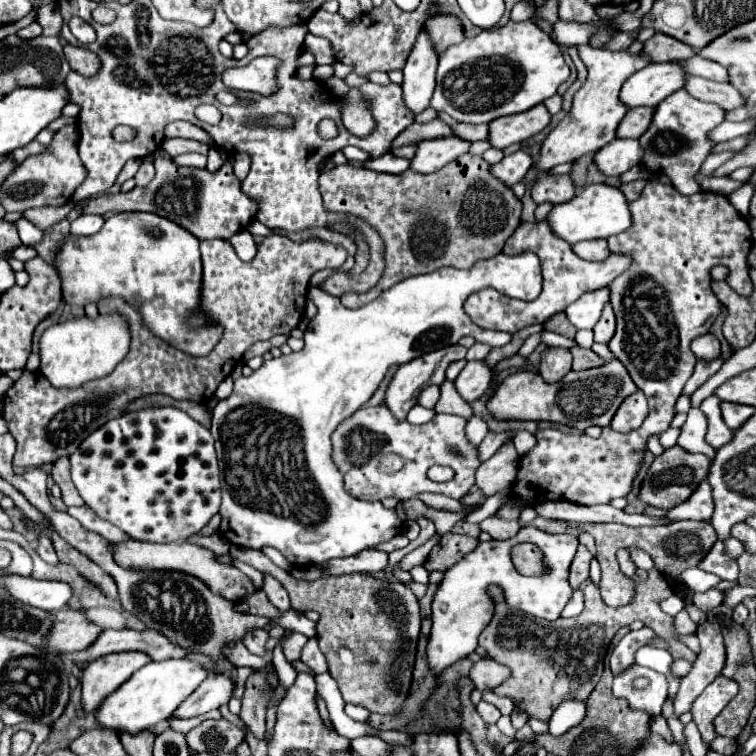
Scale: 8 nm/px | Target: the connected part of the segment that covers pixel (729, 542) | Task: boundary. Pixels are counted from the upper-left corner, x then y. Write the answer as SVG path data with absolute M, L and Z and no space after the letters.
M732 536L725 540L725 554L729 556L729 558L733 558L733 560L737 560L741 554L744 552L743 544L733 538Z

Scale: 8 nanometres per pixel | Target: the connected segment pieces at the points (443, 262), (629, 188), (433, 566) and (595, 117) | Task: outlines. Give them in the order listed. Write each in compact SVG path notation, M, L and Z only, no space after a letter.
M463 154L451 164L443 166L433 174L417 174L407 170L403 174L383 174L373 170L357 170L353 166L337 166L331 172L323 172L319 176L319 186L323 194L323 204L327 212L339 212L355 218L367 220L371 228L375 228L383 240L383 258L385 270L381 280L373 290L359 294L359 296L341 296L341 302L349 308L363 306L379 296L379 292L387 290L389 286L417 274L427 274L439 270L443 266L453 268L471 268L475 262L489 260L497 256L507 242L507 238L515 232L521 224L521 200L515 198L511 188L501 184L497 178L489 174L489 164L481 156Z
M635 180L635 182L629 182L629 184L621 184L619 186L619 190L625 194L625 198L631 202L633 198L639 198L639 194L641 194L641 190L643 190L643 186L647 184L649 180Z
M447 532L441 542L437 544L437 548L431 550L427 562L423 564L429 572L431 570L441 570L445 572L449 566L453 566L457 560L461 560L465 554L469 554L475 546L479 544L477 538L471 538L467 534L453 534Z
M589 44L579 46L579 56L587 66L589 76L587 76L585 84L579 88L579 92L575 94L573 106L567 112L567 116L543 140L539 156L535 160L535 168L539 172L549 172L553 166L563 164L563 162L573 164L581 156L593 154L599 148L603 148L605 144L609 144L615 138L615 130L627 112L627 106L623 106L619 102L619 90L631 74L635 74L637 70L641 70L643 66L649 64L649 58L643 54L631 56L625 50L609 52L609 50L593 48Z

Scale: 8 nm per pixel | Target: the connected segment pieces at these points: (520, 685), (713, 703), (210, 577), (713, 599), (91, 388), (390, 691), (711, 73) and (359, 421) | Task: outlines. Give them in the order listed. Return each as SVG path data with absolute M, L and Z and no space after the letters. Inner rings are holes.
M618 550L617 560L621 572L629 578L635 578L633 600L625 606L609 608L599 596L599 588L593 582L589 582L583 588L585 610L577 618L559 618L555 622L545 622L527 616L523 612L511 610L505 604L501 588L489 586L489 596L495 604L495 614L489 626L481 632L479 646L487 652L489 658L511 670L511 678L495 692L513 698L515 706L523 710L529 718L547 720L553 714L553 710L567 698L587 700L597 680L601 678L603 660L611 638L619 628L629 626L635 620L641 620L645 626L653 628L659 636L663 636L669 642L669 652L674 659L685 658L689 662L696 660L697 655L676 639L673 618L667 616L657 604L661 598L667 598L671 594L663 574L659 570L649 570L649 580L643 582L635 576L635 564L631 562L627 550ZM497 638L509 638L509 646L497 646ZM539 648L543 648L543 654L539 654Z
M717 678L693 702L693 720L707 746L711 746L711 742L717 738L713 720L729 704L729 700L733 700L733 696L737 696L737 688L739 688L739 684L735 680Z
M127 540L123 544L115 544L113 546L117 552L115 552L115 560L123 566L129 566L129 568L165 568L165 570L179 570L179 572L185 572L185 574L193 574L197 578L201 578L213 592L229 598L229 600L235 600L235 602L241 602L241 600L247 600L255 588L253 588L253 582L241 574L235 566L229 566L229 564L221 564L215 560L215 556L205 550L205 548L199 548L195 544L189 544L189 542L181 542L181 544L153 544L153 542L137 542L137 540Z
M709 589L706 592L695 593L692 603L704 612L708 612L722 604L725 591Z
M287 236L265 238L257 246L257 256L251 262L243 262L235 254L229 240L205 240L205 242L201 242L201 250L203 250L201 252L203 254L201 308L203 308L203 314L209 320L219 322L225 328L225 332L223 332L219 344L213 348L213 352L209 356L203 356L203 358L183 354L177 348L163 342L161 338L153 336L141 324L141 316L137 314L137 310L133 306L125 304L125 300L119 300L119 298L101 300L99 302L99 312L101 314L109 314L109 312L119 310L121 316L125 316L125 320L129 322L129 330L131 330L131 350L129 350L129 354L117 364L117 368L109 376L105 376L101 380L93 380L89 384L83 384L81 388L75 388L75 390L57 390L39 372L27 372L25 370L23 376L3 396L3 418L7 420L9 432L13 434L15 442L17 442L17 452L15 452L15 458L13 458L13 466L43 466L43 464L55 462L59 456L71 456L77 450L77 446L81 444L81 440L85 440L91 432L95 432L107 420L111 420L115 416L121 416L123 408L131 400L135 400L137 396L147 396L147 394L153 394L153 392L161 392L161 394L169 394L177 400L193 400L193 402L199 402L199 404L207 402L215 394L215 388L231 374L231 370L235 366L233 356L243 356L245 350L251 348L257 340L269 340L275 334L287 334L289 336L289 332L297 326L297 322L305 314L307 286L309 286L309 278L313 276L313 272L323 270L323 268L339 270L343 266L343 262L347 260L347 252L341 246L321 244L321 242L313 242L313 240L295 244Z
M231 546L229 554L261 570L263 574L271 574L273 578L277 578L283 588L287 588L293 610L319 612L319 648L327 658L329 674L339 684L345 702L363 706L369 712L379 714L391 714L403 704L411 684L421 628L419 602L407 584L379 580L371 574L361 572L321 576L313 582L305 582L275 566L267 556L263 556L261 550Z
M701 56L681 60L681 68L685 68L687 74L697 74L701 78L709 78L709 80L715 80L715 82L725 82L727 80L727 70L721 64L705 60Z
M375 406L375 408L359 408L353 416L343 420L337 430L331 436L333 442L333 462L339 466L339 472L343 474L345 490L351 496L357 496L359 500L383 500L383 498L397 498L399 502L417 498L423 492L431 494L445 494L449 498L461 500L463 494L475 484L475 470L479 466L477 460L477 448L473 448L467 438L465 438L465 418L453 416L453 414L437 414L431 422L413 426L409 422L397 422L393 414L385 406ZM387 454L397 454L403 460L403 470L399 472L381 472L379 470L379 458ZM433 464L445 464L455 470L455 478L451 482L433 482L427 476L427 470Z

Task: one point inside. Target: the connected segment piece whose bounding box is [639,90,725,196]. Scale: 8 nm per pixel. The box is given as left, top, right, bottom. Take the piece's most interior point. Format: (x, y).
(675, 143)

